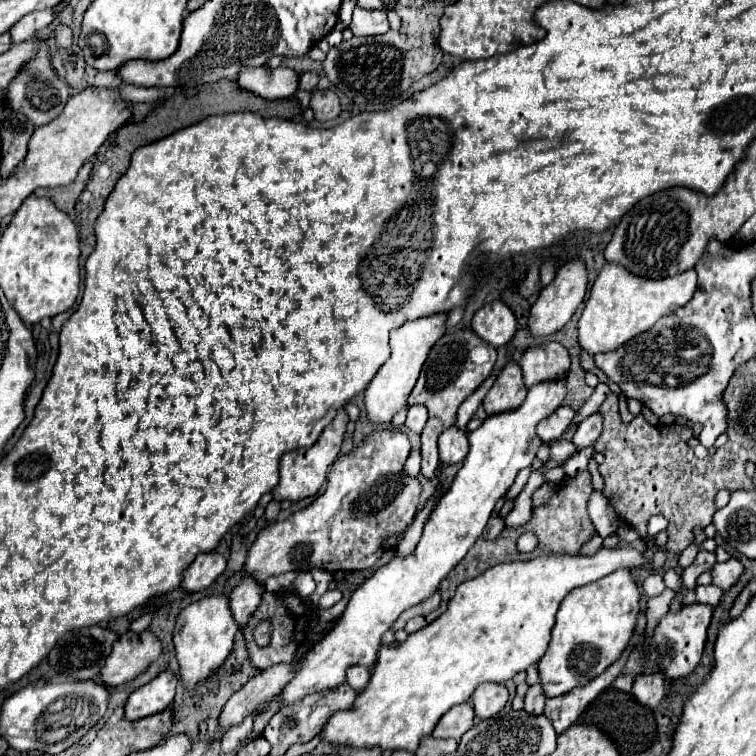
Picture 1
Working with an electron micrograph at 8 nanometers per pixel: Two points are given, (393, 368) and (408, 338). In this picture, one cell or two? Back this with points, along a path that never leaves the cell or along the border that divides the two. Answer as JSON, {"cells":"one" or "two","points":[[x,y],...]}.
{"cells":"one","points":[[407,356]]}

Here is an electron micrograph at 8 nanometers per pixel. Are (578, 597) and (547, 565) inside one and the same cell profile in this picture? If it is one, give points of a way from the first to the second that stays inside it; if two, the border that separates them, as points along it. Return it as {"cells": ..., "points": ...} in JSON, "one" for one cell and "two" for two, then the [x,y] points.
{"cells":"two","points":[[549,643],[553,626],[556,624],[559,606],[573,588],[591,585],[594,581],[611,575],[615,570],[625,569]]}

